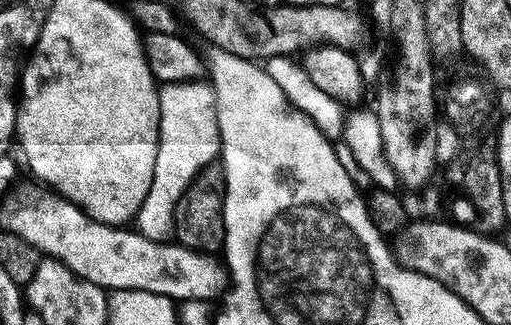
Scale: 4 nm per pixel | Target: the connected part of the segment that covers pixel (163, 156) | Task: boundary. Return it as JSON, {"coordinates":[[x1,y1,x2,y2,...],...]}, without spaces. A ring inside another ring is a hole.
{"coordinates":[[169,93,165,99,165,129,159,129,159,151,155,155,155,175,151,179,151,191,143,199,135,218,136,232,144,237,169,239,174,236,173,216,175,207,197,174,218,158,221,151,219,123,211,121,207,111,195,107,187,95]]}

